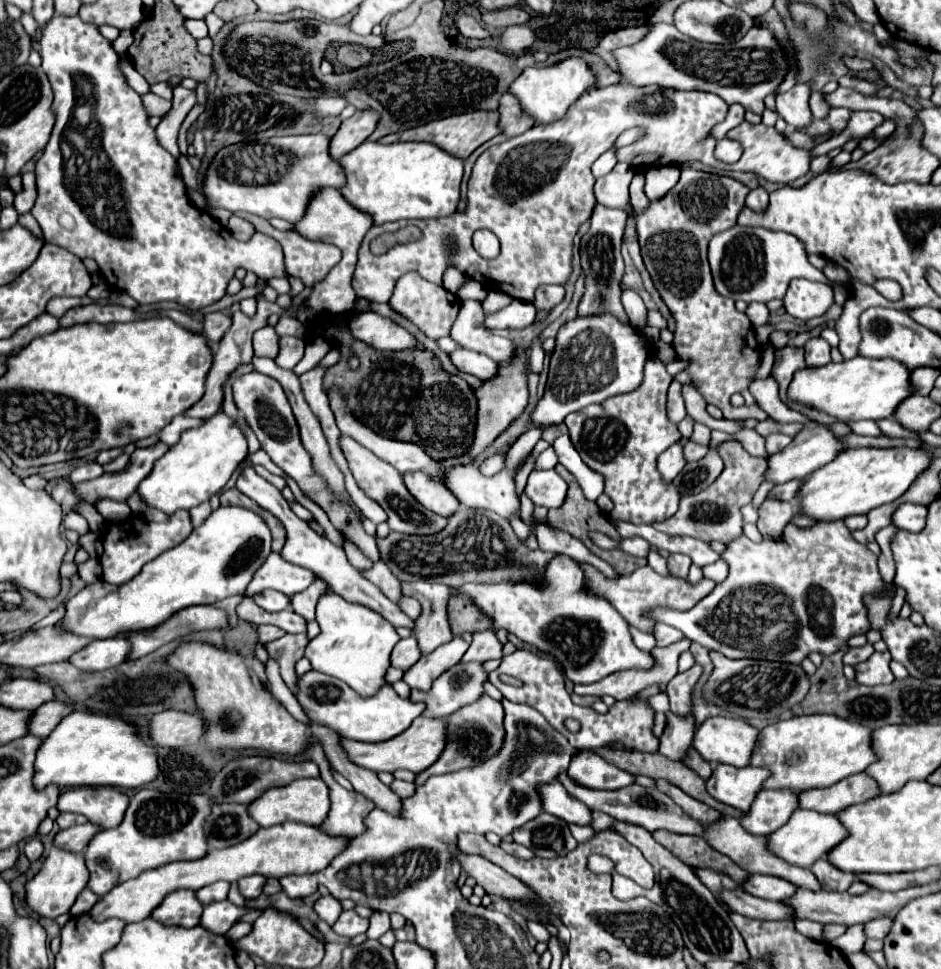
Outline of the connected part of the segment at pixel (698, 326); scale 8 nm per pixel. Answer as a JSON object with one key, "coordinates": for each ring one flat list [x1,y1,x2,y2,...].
{"coordinates":[[684,168,678,184,666,196,650,202,648,208,634,214,634,222,636,222,646,270,650,272,656,290,660,292,664,304,668,306,668,310,676,320,672,348,676,350,678,360,688,362,686,372,690,374,694,388,702,394,702,398,708,404,718,406,724,418,756,418,762,421,768,418,768,415,758,406,744,405,735,408,730,404,730,394,748,390,750,384,754,382,754,376,762,364,762,344,756,340,752,322,746,316,746,312,738,312,732,298,718,294,708,268,708,242,712,240,714,234,720,234,736,224,736,218,744,208,744,198,748,192,750,190,734,178]]}

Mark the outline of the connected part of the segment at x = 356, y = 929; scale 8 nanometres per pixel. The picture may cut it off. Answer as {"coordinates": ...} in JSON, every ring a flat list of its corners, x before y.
{"coordinates":[[348,910,348,912,342,912,340,918,336,920,336,924,332,926,332,930,344,938,354,938,358,934,364,934,368,930,368,920,366,918,360,918,354,910]]}

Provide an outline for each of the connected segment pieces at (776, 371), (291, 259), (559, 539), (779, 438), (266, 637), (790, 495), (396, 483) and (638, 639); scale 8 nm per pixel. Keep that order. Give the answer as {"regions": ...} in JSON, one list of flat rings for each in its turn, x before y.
{"regions":[[[792,346,776,350,776,366,772,368,772,376,780,384,780,398,784,398,784,388,788,388,788,380,792,380,792,372,804,366,804,350,792,350]],[[238,214,248,220,256,232,272,236,284,248,284,264,288,276,300,278,304,286,314,286,326,278,326,274,340,262,340,248,332,244,318,244,320,248,312,248,312,240,298,236,296,232,280,232,268,224,268,220,254,214]],[[538,524,536,526,536,538,538,538,538,546,540,550,544,552,556,552,556,554,566,554,570,558,574,558,576,562,584,562,584,564,592,564,596,566,604,576,608,578,618,578,616,572,612,572,612,568,606,566,604,560,600,560,598,556,594,556,580,540,572,538,570,534,566,532,560,532,560,530,554,530,546,524]],[[770,434,766,438,766,450,768,450,768,454,780,452,780,448,786,448,790,442,792,442,792,436,786,436,786,434]],[[258,626,258,640,262,644,268,644,272,640,278,640,280,636,284,636,282,628,276,628,276,626]],[[790,480,788,484,780,484,780,486,774,486,768,494,770,500,784,500,784,502,790,502,794,500,796,492,798,492,798,486,800,486,800,480]],[[342,436,340,438,340,446,342,452,350,464,350,470,358,482,358,486,376,502,382,504,382,508,388,512,388,526,394,532,402,532,402,534,432,534,432,532,440,532,440,528,444,528,446,518,436,516,434,512,428,512,422,504,418,504,412,494,408,492,408,488,402,482,402,476,384,460,380,460,378,456,374,456,372,452,368,452,364,446,356,444,356,440]],[[630,626,630,633,632,634,634,643,641,650,649,652,656,646,656,640,653,635,646,634,633,626]]]}

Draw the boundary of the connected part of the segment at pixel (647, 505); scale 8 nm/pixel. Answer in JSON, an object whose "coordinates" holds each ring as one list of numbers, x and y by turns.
{"coordinates":[[652,356,646,360,644,380,634,392,610,396,602,404,592,404,584,408,584,412,572,412,564,420,582,460,606,476,604,492,614,502,610,512,614,522,654,524,664,522,678,510,680,492,676,492,672,484,666,484,656,470,656,458,680,440,676,424,666,416,666,390,670,382,672,376,664,364]]}

